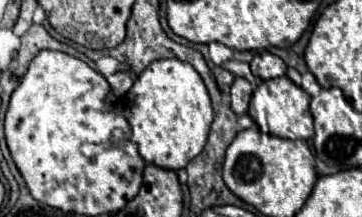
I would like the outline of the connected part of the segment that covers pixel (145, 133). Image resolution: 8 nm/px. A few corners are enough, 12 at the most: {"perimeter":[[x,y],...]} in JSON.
{"perimeter":[[158,59],[126,93],[146,163],[202,153],[212,103],[190,63]]}

